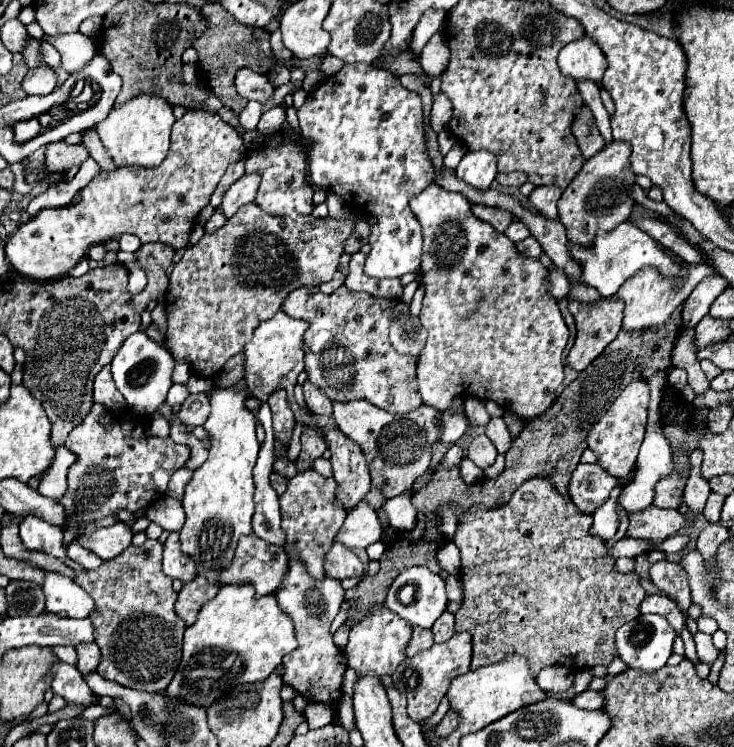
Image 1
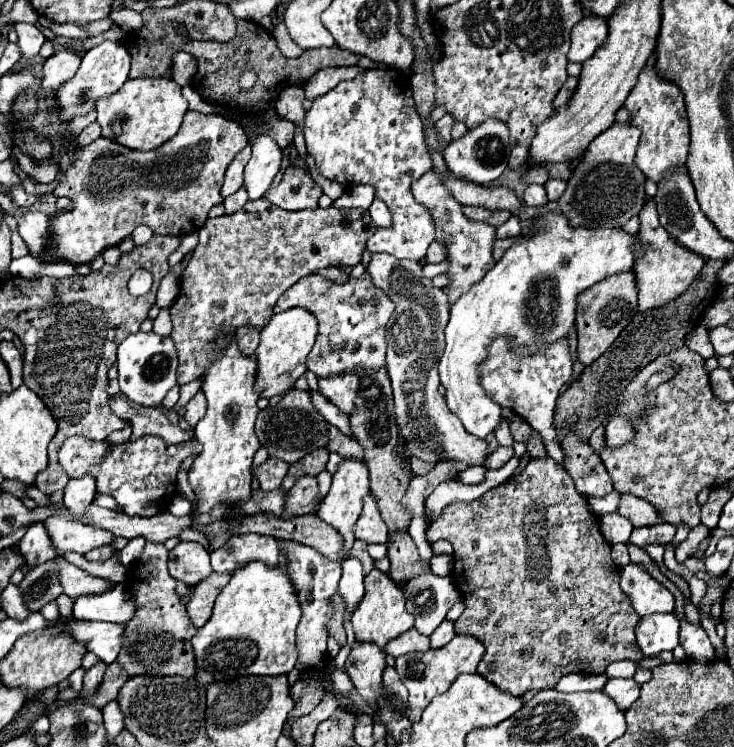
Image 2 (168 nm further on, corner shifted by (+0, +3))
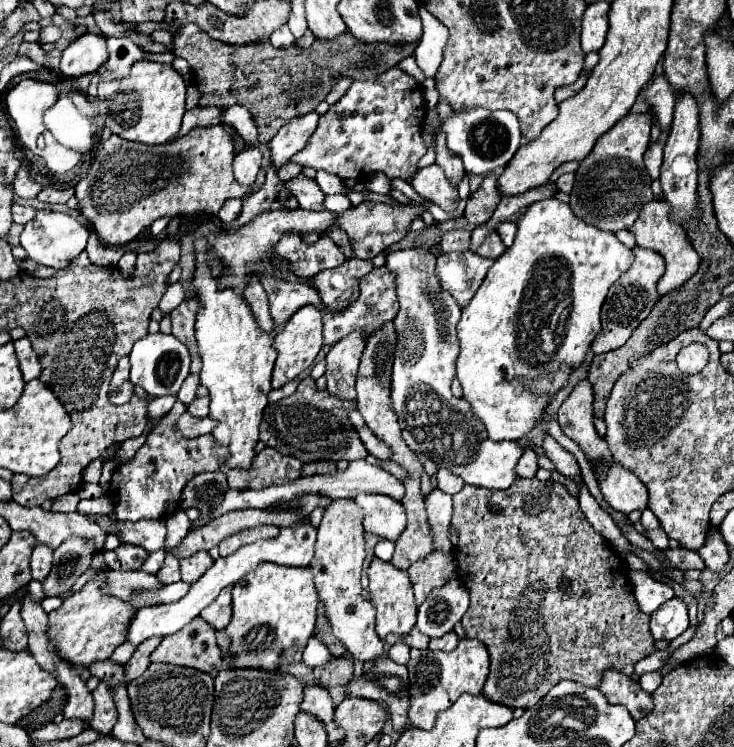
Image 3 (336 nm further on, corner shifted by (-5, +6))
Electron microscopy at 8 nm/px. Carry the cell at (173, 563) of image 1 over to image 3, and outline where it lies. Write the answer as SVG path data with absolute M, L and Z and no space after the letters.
M196 552L190 558L182 558L180 560L180 574L184 582L196 582L200 574L204 574L210 566L214 564L212 556L208 552Z

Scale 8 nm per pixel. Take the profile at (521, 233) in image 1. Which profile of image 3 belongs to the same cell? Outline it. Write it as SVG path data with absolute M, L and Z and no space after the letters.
M502 222L498 228L496 228L496 232L500 234L500 238L502 238L502 242L506 244L506 246L512 246L512 242L514 242L514 236L516 236L516 230L518 230L518 226L516 226L516 222Z

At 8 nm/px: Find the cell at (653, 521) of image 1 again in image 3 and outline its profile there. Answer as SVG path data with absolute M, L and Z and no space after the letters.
M614 464L610 466L608 474L604 474L598 482L600 492L604 496L604 500L620 510L622 514L630 514L634 510L644 512L648 508L648 490L646 486L628 470L624 470L622 466Z

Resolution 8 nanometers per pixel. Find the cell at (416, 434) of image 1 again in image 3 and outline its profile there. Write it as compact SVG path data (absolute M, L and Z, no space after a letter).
M352 332L352 336L346 336L340 340L332 350L326 354L326 392L330 396L336 396L338 400L354 400L356 398L356 376L358 376L358 364L364 352L366 340L360 336L360 332Z

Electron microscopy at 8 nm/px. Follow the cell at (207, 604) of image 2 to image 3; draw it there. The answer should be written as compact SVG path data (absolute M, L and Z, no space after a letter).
M232 586L224 588L220 592L220 596L200 612L200 616L208 624L212 624L216 630L222 630L228 624L230 616L232 616L232 602L230 602L232 598L230 598L230 594L232 594Z

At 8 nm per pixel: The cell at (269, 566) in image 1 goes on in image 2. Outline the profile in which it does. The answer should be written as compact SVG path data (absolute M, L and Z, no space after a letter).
M247 533L229 537L227 543L211 553L211 565L215 573L233 573L241 565L251 561L263 561L271 567L277 567L279 543L273 537Z

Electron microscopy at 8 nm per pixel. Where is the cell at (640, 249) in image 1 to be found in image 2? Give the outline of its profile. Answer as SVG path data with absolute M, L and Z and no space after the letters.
M543 211L541 215L531 219L531 227L533 235L525 235L517 243L513 243L495 263L495 267L451 305L451 319L445 329L447 347L439 363L441 385L447 387L445 399L449 411L459 417L467 433L479 439L491 435L503 419L501 405L495 403L479 385L479 365L483 363L483 359L487 359L489 343L497 337L507 337L511 349L517 353L525 351L525 355L547 349L551 343L567 337L569 329L575 325L577 295L587 291L593 283L599 283L619 271L629 271L635 263L635 257L639 255L633 245L637 243L637 237L625 233L623 229L575 229L569 225L565 215L553 211Z

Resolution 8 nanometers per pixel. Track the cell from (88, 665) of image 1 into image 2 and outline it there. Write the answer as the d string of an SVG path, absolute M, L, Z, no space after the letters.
M97 663L93 669L87 671L85 679L83 679L83 691L81 695L93 695L95 693L95 687L99 687L99 681L103 681L103 675L105 675L105 663Z

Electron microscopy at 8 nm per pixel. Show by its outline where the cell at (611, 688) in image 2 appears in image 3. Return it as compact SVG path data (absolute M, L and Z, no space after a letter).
M648 672L648 674L642 674L642 676L638 678L640 688L642 688L644 692L648 692L648 694L652 694L652 692L660 686L660 682L662 682L662 676L660 676L658 672Z

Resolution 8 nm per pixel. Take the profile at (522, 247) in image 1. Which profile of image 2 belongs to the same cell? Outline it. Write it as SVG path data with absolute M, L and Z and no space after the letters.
M495 239L493 241L493 259L499 261L503 257L503 253L515 243L517 239Z

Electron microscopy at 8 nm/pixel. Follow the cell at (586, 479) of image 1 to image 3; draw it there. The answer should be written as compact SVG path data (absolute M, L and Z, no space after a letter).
M582 380L570 396L562 402L558 410L558 422L562 432L574 440L584 452L586 460L590 460L590 468L594 474L604 474L610 466L612 454L606 446L606 440L594 428L592 414L592 386L588 380Z

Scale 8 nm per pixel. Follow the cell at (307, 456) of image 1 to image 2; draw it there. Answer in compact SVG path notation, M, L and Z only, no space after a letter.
M317 449L313 453L309 453L307 457L303 457L299 463L293 463L283 479L283 487L285 489L291 489L295 485L295 481L303 475L311 475L311 477L317 477L325 465L327 465L327 459L329 459L329 451L327 449Z

